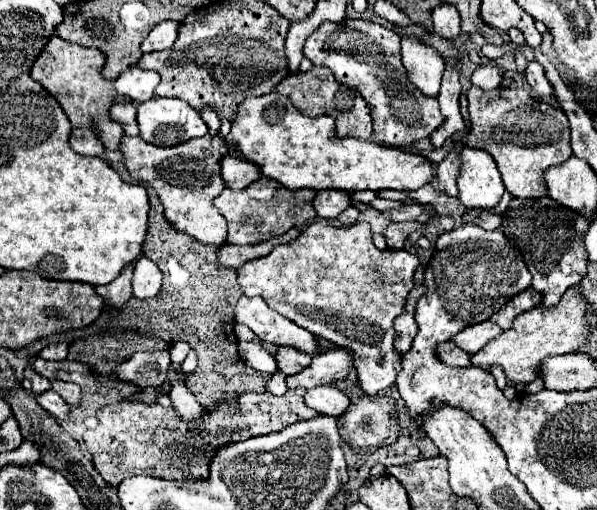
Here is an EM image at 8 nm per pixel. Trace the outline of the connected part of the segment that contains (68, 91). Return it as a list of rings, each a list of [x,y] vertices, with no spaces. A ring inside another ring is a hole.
[[[51,35],[39,53],[39,59],[35,59],[31,67],[31,79],[39,81],[47,93],[51,93],[63,111],[67,113],[71,127],[93,127],[97,125],[101,129],[101,139],[107,149],[117,151],[119,139],[123,135],[123,129],[119,123],[109,119],[109,107],[115,101],[123,101],[123,97],[117,97],[113,91],[113,81],[103,79],[101,69],[105,65],[105,55],[99,49],[93,47],[81,47],[81,45],[71,45],[63,43],[57,35]]]

